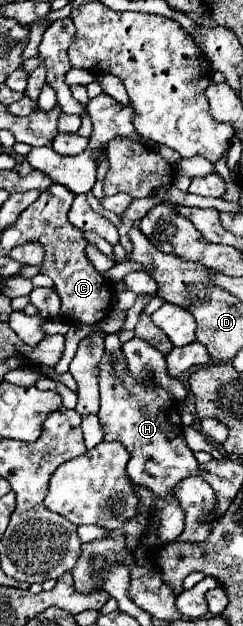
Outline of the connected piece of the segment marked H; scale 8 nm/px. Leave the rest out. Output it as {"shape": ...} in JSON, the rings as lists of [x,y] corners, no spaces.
{"shape":[[[105,350],[101,364],[99,364],[99,388],[101,388],[101,410],[99,410],[99,422],[105,432],[105,440],[119,440],[131,454],[131,460],[127,464],[129,478],[137,484],[153,492],[155,496],[155,508],[157,508],[157,536],[163,546],[169,542],[175,542],[177,536],[185,528],[185,514],[181,512],[181,506],[177,504],[173,492],[175,486],[189,478],[197,476],[199,462],[195,460],[193,452],[187,448],[185,436],[183,436],[183,424],[179,414],[179,404],[159,388],[153,380],[135,380],[129,372],[121,380],[115,372],[115,358],[109,350]]]}

